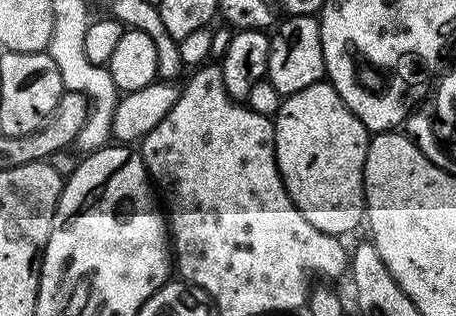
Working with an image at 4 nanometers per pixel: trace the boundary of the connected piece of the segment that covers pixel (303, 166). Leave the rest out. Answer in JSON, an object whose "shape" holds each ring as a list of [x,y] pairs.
{"shape":[[[322,80],[303,88],[303,92],[288,95],[273,118],[275,128],[275,156],[283,184],[291,200],[319,228],[319,232],[346,236],[365,218],[365,161],[371,131],[347,108],[335,88]]]}

